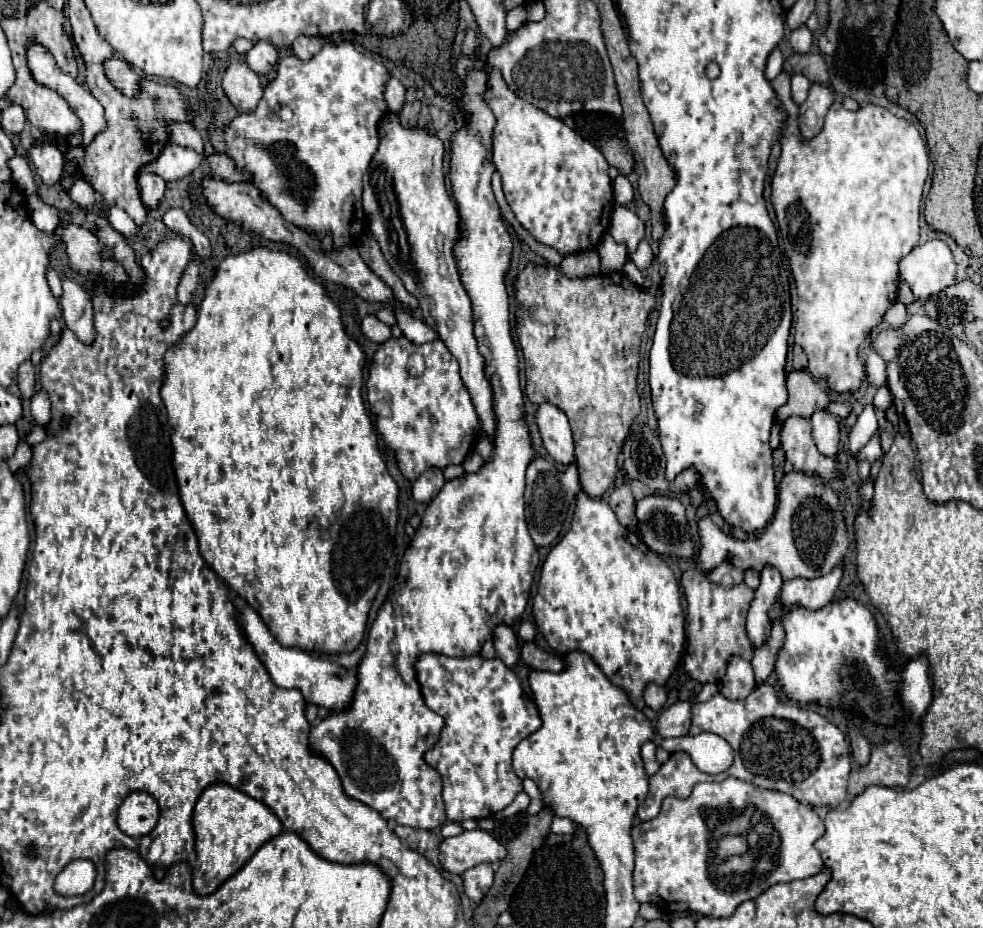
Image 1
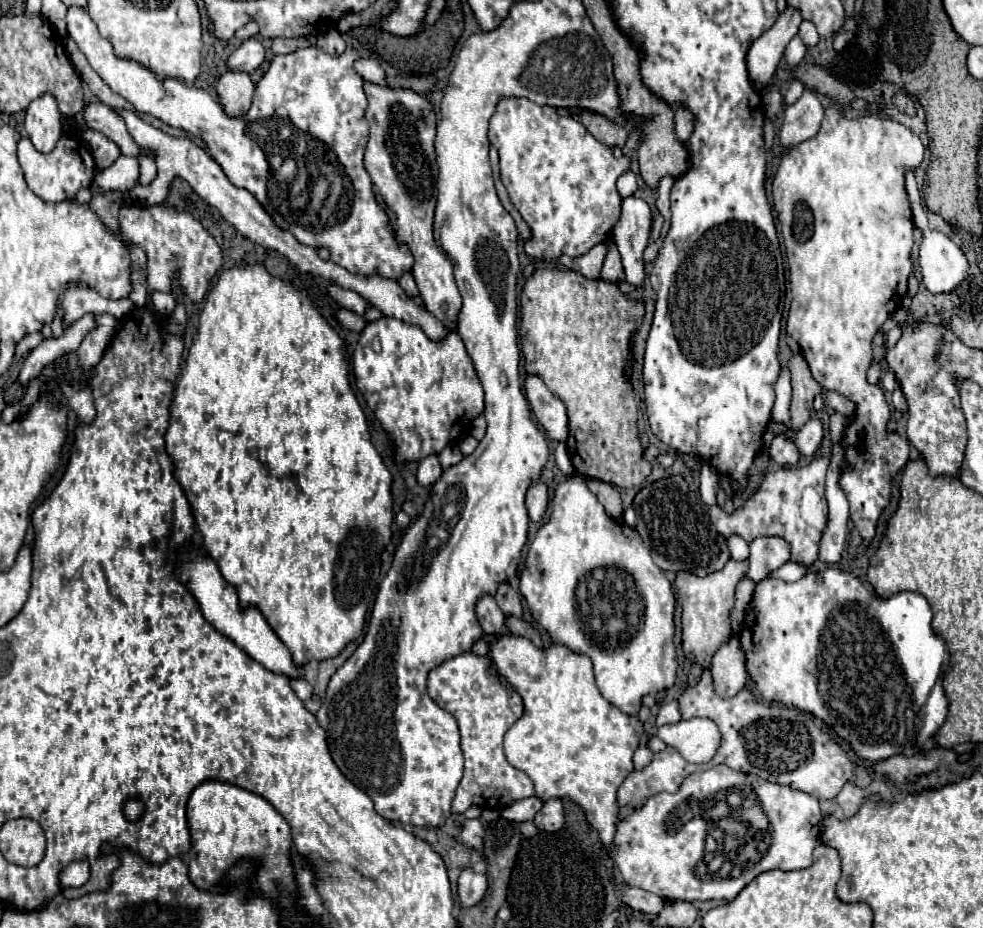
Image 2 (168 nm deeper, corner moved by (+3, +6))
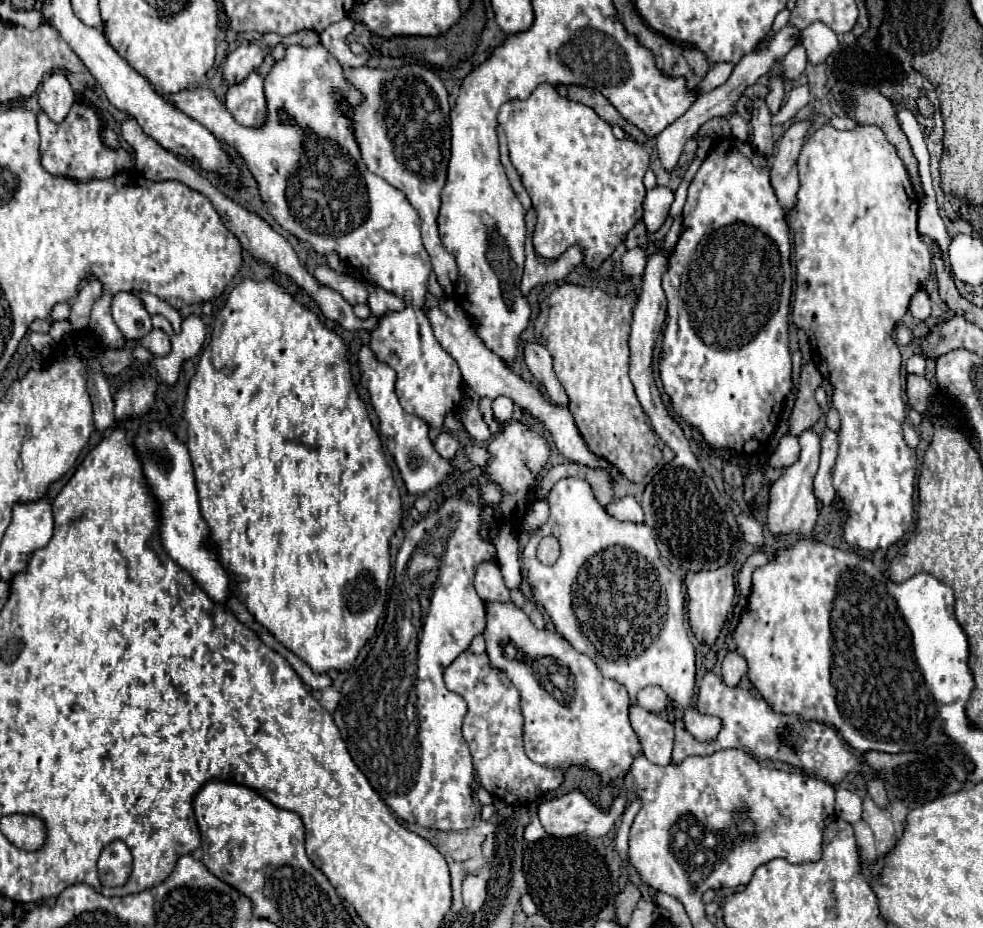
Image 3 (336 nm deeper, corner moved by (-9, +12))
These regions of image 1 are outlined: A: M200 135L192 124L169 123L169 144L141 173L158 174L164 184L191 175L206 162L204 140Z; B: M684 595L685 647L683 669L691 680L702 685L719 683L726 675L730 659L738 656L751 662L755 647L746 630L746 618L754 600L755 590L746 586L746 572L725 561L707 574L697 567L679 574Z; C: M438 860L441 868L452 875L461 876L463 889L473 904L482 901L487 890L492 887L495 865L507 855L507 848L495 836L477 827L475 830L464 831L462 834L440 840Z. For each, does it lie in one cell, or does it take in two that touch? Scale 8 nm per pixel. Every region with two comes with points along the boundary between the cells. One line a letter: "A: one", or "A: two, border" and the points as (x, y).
A: two, border (169, 143), (172, 142), (191, 147), (203, 154)
B: two, border (706, 574), (709, 580), (726, 587), (744, 582)
C: two, border (494, 865), (490, 861), (482, 861), (466, 869), (460, 875)

